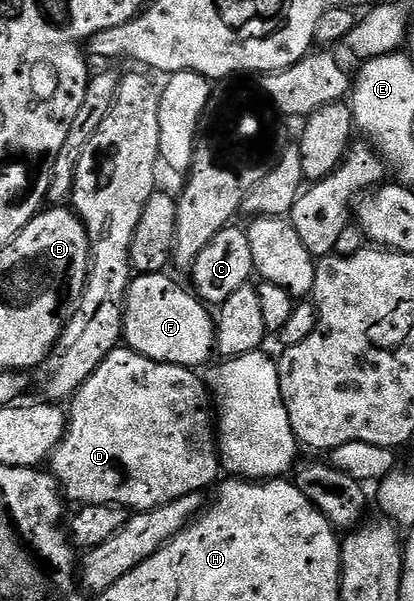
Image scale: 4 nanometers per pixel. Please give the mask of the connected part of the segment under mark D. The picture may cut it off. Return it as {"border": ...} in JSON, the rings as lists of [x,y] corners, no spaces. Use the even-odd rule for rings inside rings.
{"border":[[[120,345],[108,357],[104,357],[102,364],[84,381],[84,385],[72,396],[68,403],[68,418],[66,432],[56,449],[48,460],[49,470],[65,498],[74,502],[74,505],[95,503],[96,505],[117,505],[125,507],[131,512],[150,511],[153,507],[162,507],[166,503],[176,501],[185,495],[197,495],[205,492],[205,487],[213,488],[219,482],[220,460],[218,458],[218,440],[216,438],[216,415],[212,410],[212,396],[204,382],[203,376],[197,370],[168,365],[160,361],[152,361],[140,353],[130,350],[125,345]]]}

